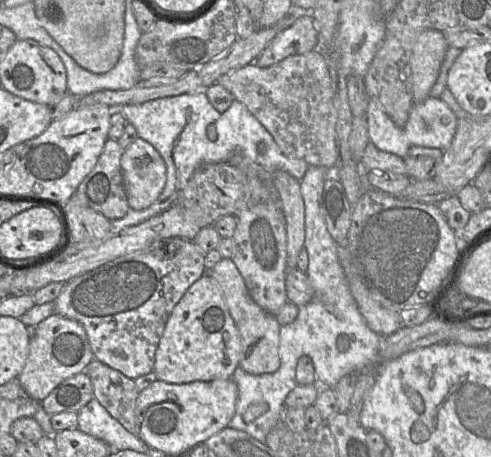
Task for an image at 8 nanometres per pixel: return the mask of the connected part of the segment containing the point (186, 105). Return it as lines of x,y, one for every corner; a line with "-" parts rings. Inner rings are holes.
198,91
198,92
194,92
194,93
181,94
181,95
178,95
178,96
158,98
158,99
154,99
154,100
151,100
151,101
147,101
147,102
142,103
142,104
124,105
122,107
120,107
119,109
114,109
114,110
119,110
122,113
122,115
124,116
124,118
126,119
127,123
130,123
135,127
139,138
142,138
145,141
147,141
148,143
150,143
158,151
158,153
161,155
162,159
165,162
167,178
166,178
165,186
164,186
160,196
158,197
158,199
151,206
149,206
148,208
146,208
144,210
133,210
133,209
129,208
127,214
123,218
110,221
111,227
112,227
112,233
119,232
119,231
121,231
121,230
123,230
127,227
138,225
138,224
140,224
140,223
156,216
156,215
159,215
160,213
162,213
163,211
165,211
169,207
171,207
175,203
179,192
186,186
186,184
189,181
192,174
201,165
227,162
232,157
234,157
235,155
238,154
238,156
241,156
243,160
249,160
249,161
253,162
255,165
257,165
265,173
273,174
274,172
276,172
278,170
282,170
282,171
285,171
285,172
289,173
291,176
296,178
298,181
300,181
303,178
303,176
305,175
305,173
308,169
308,163
306,161
304,161
303,159
298,159
298,158
294,158
294,157
291,157
291,156
284,155
281,152
281,150
279,149
279,147
276,144
276,142
275,142
274,138
272,137
272,135
247,110
247,108
241,102
239,102
237,100
234,100
234,102
230,105
230,107
225,112
219,113
208,101
208,98
206,96
205,91
-
261,141
265,142
265,144
267,146
267,150
266,150
265,153
260,153
257,149
257,145

